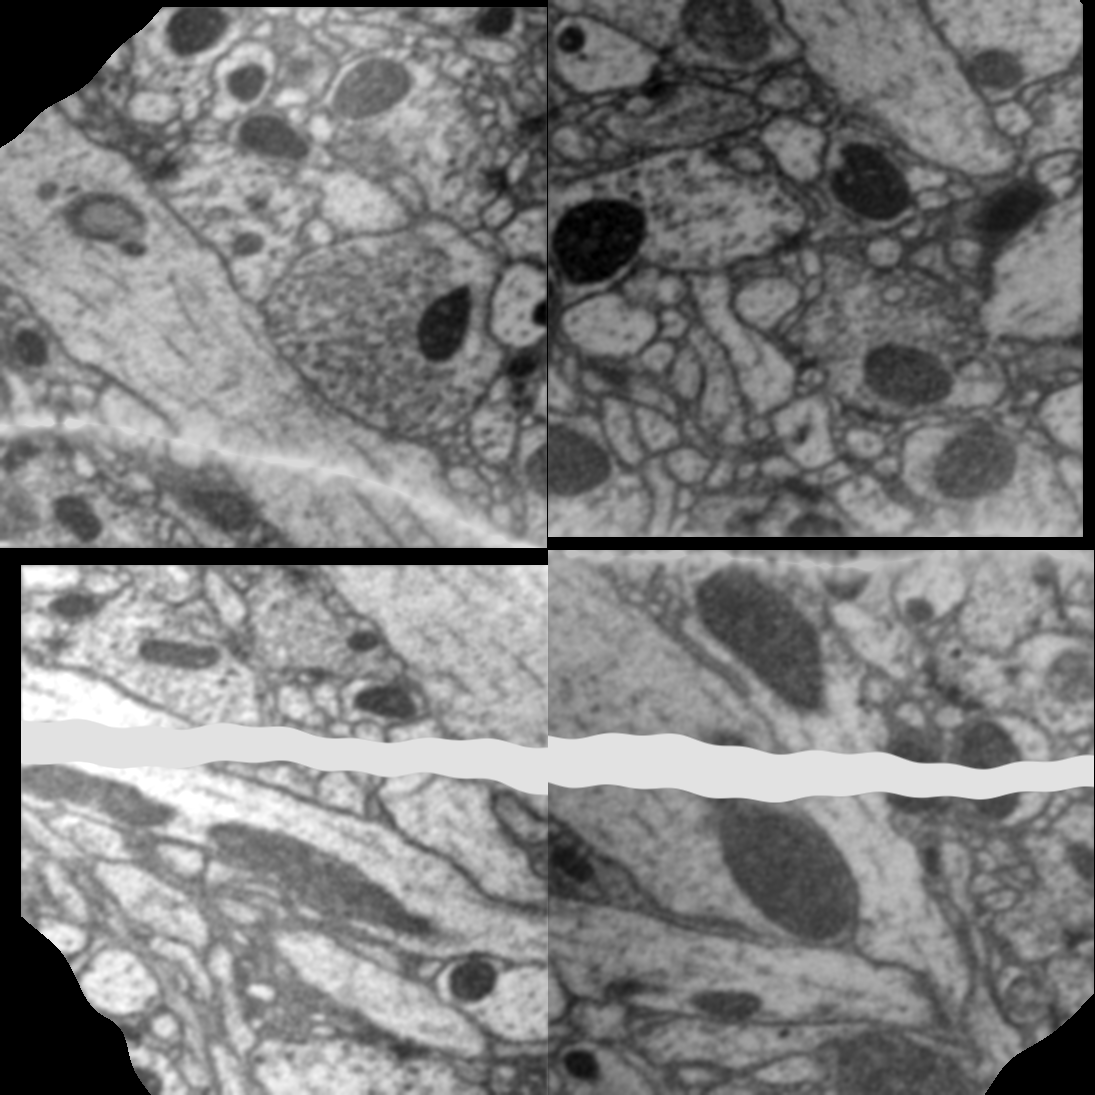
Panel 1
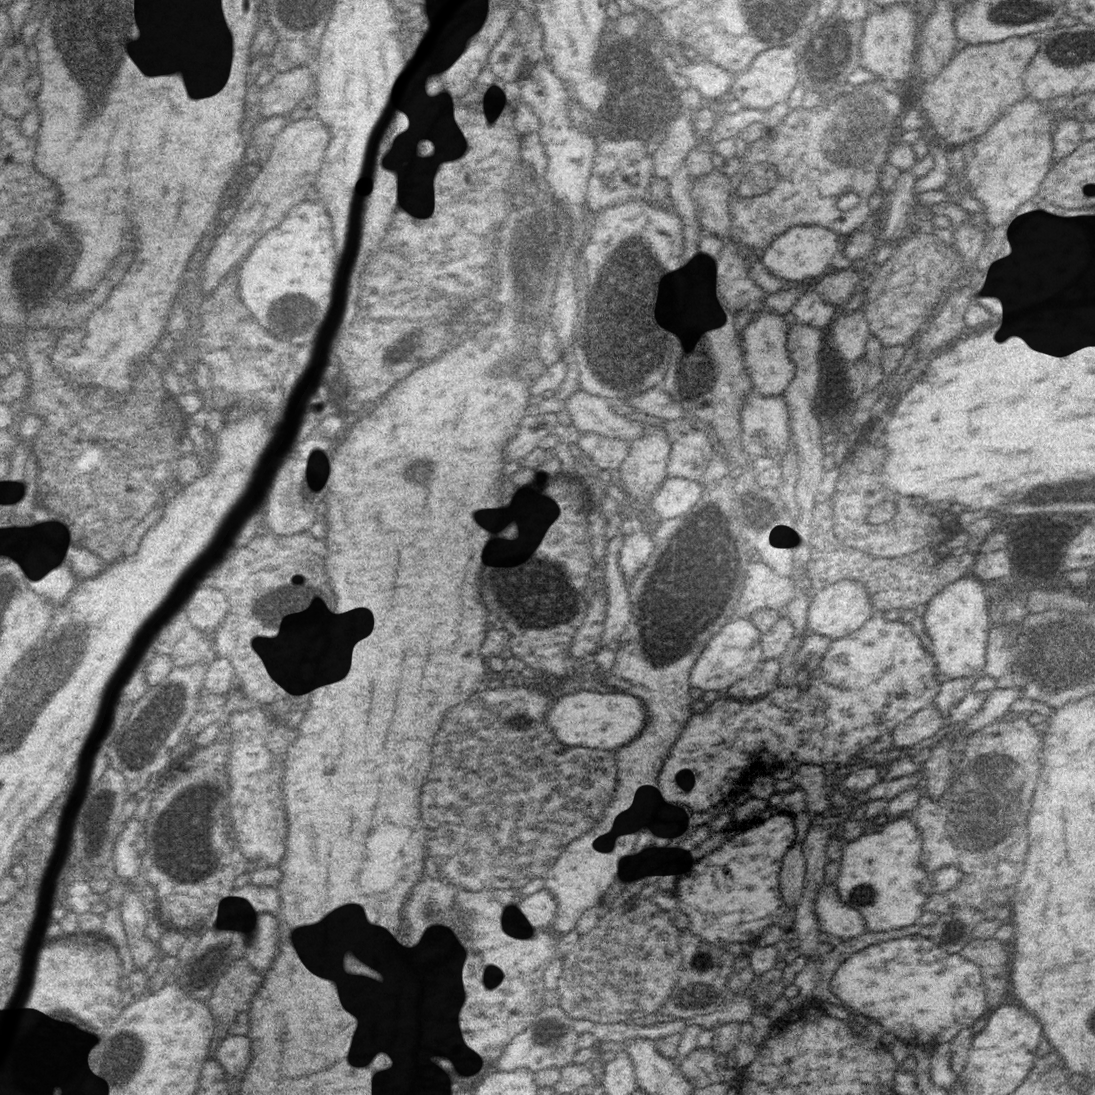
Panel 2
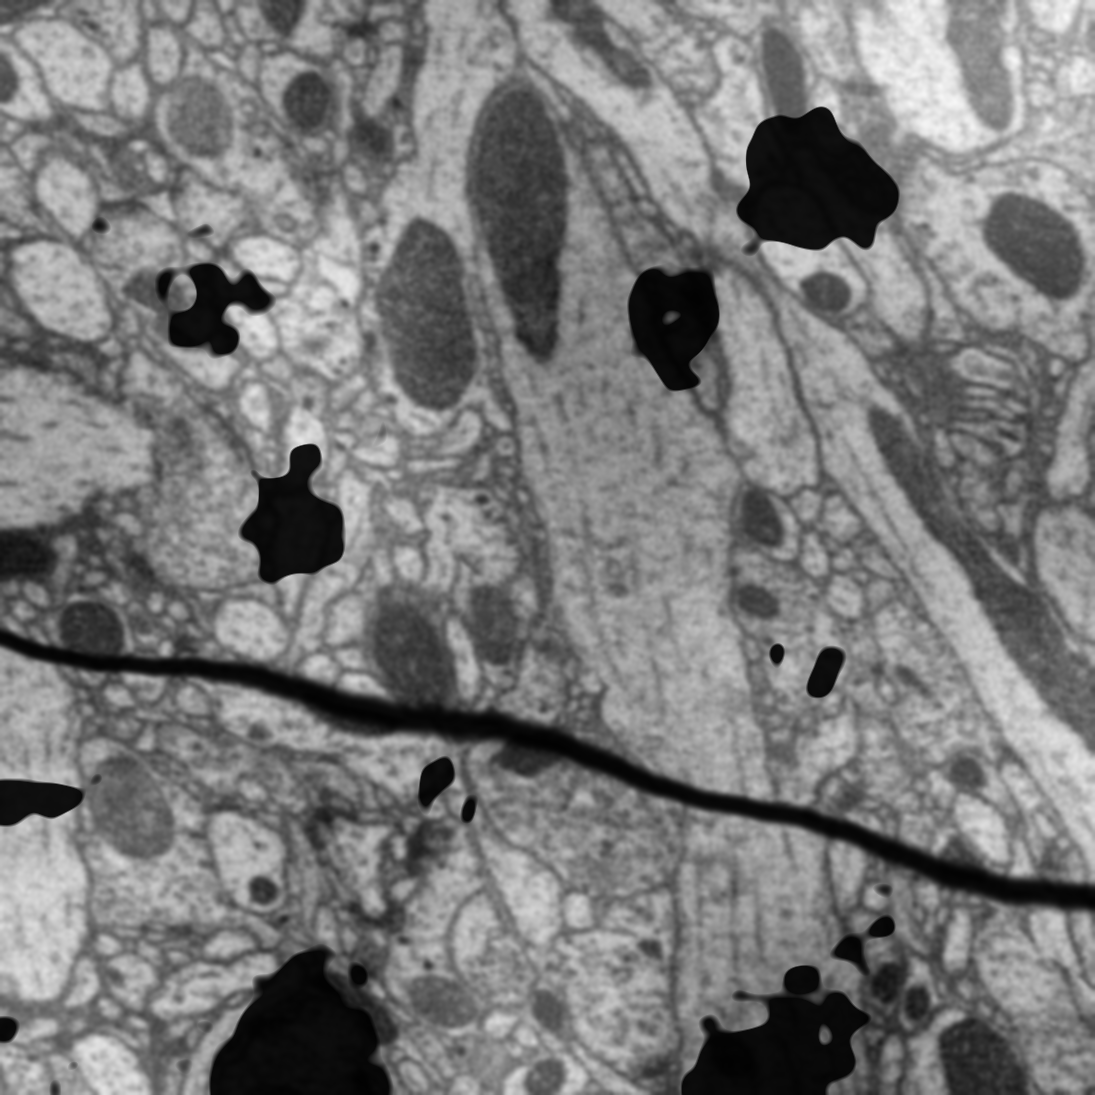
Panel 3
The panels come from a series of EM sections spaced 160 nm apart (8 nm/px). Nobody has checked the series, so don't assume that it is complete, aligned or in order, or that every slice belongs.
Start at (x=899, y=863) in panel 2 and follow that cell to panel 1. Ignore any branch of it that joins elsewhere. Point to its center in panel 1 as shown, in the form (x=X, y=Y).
(x=587, y=55)

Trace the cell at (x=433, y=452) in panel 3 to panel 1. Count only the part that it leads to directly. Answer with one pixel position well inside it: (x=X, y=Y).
(x=662, y=485)

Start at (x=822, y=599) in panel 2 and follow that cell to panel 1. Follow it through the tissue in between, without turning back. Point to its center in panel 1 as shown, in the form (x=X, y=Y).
(x=763, y=303)

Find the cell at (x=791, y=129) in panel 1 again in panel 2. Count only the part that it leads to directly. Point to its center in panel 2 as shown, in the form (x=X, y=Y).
(x=957, y=621)

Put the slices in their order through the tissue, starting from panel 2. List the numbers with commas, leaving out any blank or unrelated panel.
2, 3, 1

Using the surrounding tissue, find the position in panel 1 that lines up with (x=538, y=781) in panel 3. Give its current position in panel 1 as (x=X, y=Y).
(x=421, y=300)

